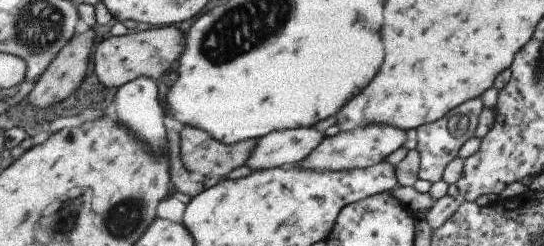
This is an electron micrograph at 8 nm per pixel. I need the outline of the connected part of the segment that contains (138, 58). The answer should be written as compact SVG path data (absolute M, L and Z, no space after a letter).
M143 26L121 37L111 36L97 43L91 65L95 76L105 87L121 87L140 76L151 77L153 80L161 77L161 73L167 71L167 67L179 57L181 51L183 45L179 41L179 31L174 26L157 29Z

